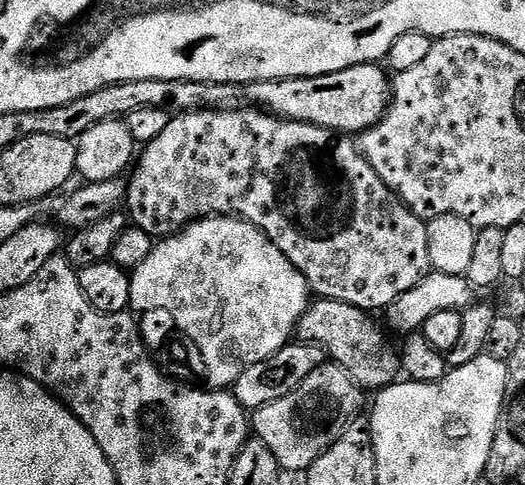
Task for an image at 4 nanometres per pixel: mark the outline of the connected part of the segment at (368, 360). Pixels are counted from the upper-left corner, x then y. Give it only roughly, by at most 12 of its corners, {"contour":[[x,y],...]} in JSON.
{"contour":[[315,299],[295,328],[364,391],[401,377],[366,309]]}

